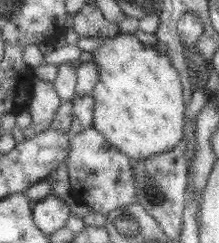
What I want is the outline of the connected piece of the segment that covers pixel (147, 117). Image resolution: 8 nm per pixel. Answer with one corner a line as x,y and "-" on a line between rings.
131,33
108,37
92,54
101,74
93,95
93,128
134,162
175,150
185,138
186,98
183,80
172,59

